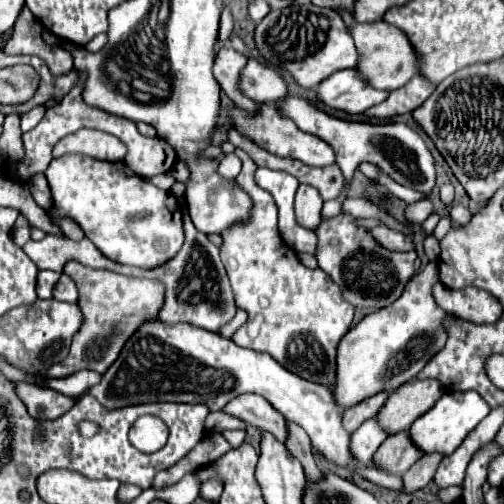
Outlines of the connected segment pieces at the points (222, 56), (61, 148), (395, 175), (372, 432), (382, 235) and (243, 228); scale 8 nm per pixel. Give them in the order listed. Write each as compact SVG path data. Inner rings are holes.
M222 47L216 55L216 61L214 61L214 77L216 81L220 83L220 87L224 87L224 93L240 107L248 109L248 111L254 111L256 109L256 103L248 97L244 97L238 87L236 87L236 81L238 81L238 75L242 71L242 67L246 65L248 57L244 57L240 51L232 49L232 47Z
M82 129L82 131L70 133L68 137L62 137L54 145L52 157L60 157L64 153L84 153L84 155L94 155L98 159L122 161L126 153L126 145L110 133Z
M288 97L280 103L280 109L286 117L290 117L302 131L320 137L328 145L332 145L336 153L336 163L342 169L346 183L350 183L352 173L362 161L370 161L382 171L386 171L396 183L416 189L422 195L428 195L436 187L436 171L434 171L434 159L428 151L422 137L410 129L404 123L388 123L388 125L372 125L372 123L354 123L354 121L342 121L336 117L326 115L324 111L316 109L304 99Z
M376 419L364 421L350 437L352 457L358 457L360 463L368 463L386 437L388 433L376 423Z
M378 225L378 227L372 227L368 231L376 237L378 245L384 245L384 249L392 249L392 251L412 251L414 249L410 237L406 237L400 231L394 231L386 225Z
M242 149L234 153L242 161L236 183L252 197L252 217L220 233L220 257L232 285L236 307L248 313L248 321L232 335L232 341L272 355L280 365L302 379L332 387L336 379L336 347L352 325L354 307L340 297L340 287L328 273L308 269L298 261L296 251L284 243L278 231L278 207L274 197L254 179L256 163Z

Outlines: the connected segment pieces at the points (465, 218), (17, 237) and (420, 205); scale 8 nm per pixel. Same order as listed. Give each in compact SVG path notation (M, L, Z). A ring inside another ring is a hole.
M452 205L450 217L452 217L458 225L466 225L466 223L472 219L472 213L470 213L464 205Z
M20 215L16 219L16 225L12 227L12 239L14 239L14 243L18 247L22 247L30 239L30 223L28 223L28 219L24 215Z
M420 199L412 205L408 205L404 215L406 215L406 221L410 225L420 225L430 217L430 213L432 213L432 201L430 199Z

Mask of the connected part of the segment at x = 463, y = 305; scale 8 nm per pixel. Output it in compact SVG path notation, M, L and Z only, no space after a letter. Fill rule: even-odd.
M436 283L432 287L432 295L446 313L472 323L494 323L502 315L502 305L496 297L476 287L448 289L442 283Z

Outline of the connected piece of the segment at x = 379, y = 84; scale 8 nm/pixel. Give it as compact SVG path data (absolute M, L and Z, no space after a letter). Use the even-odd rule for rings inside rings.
M340 9L336 11L342 16L344 23L352 27L350 33L352 33L356 49L360 53L360 61L354 69L360 73L364 83L374 85L376 89L394 91L394 89L400 89L402 85L406 85L416 75L418 57L416 57L410 41L406 39L406 35L400 29L396 29L384 21L366 23L366 25L352 25L352 16L347 11Z

